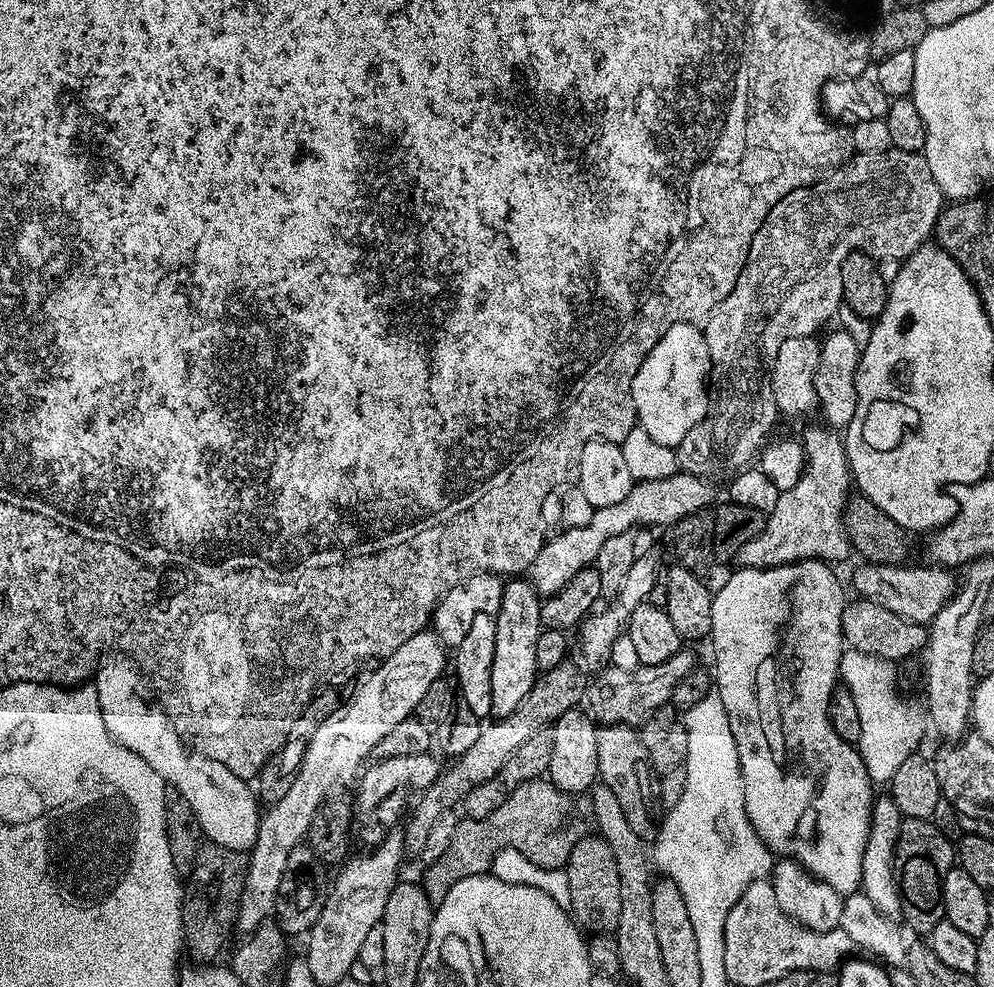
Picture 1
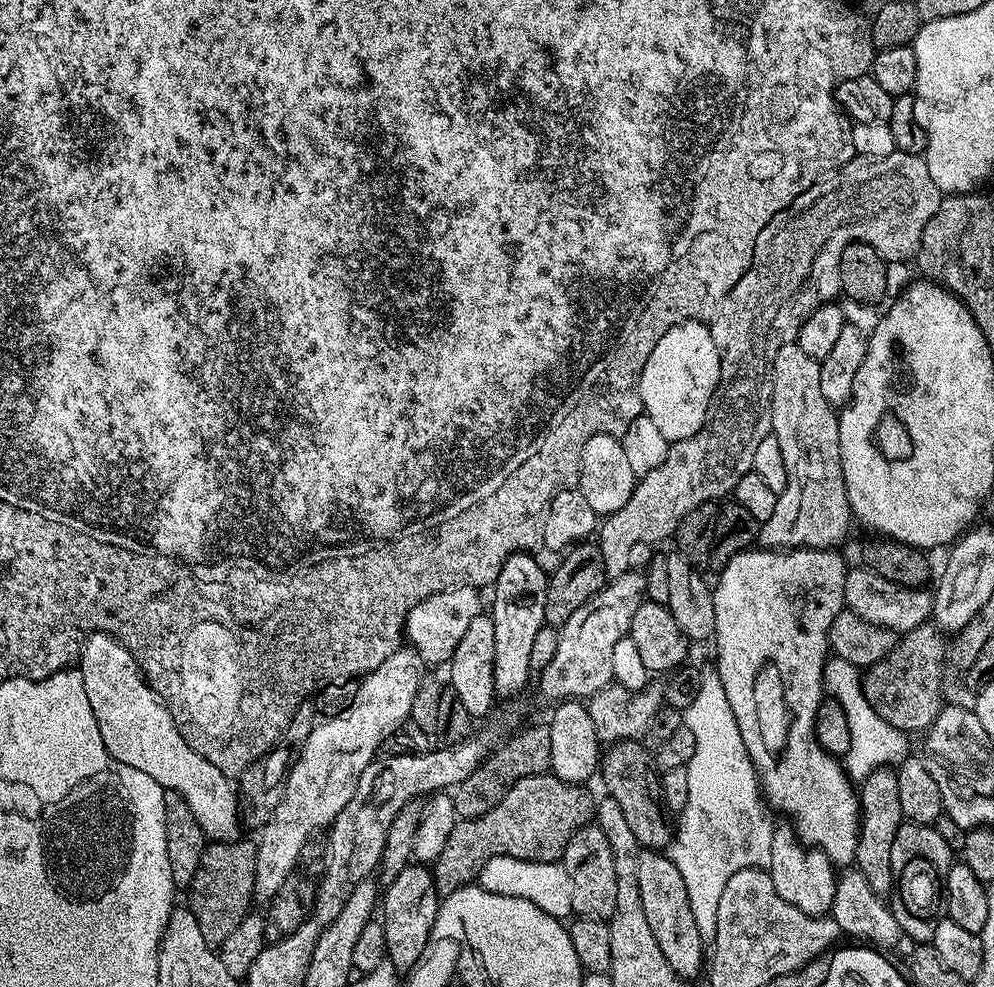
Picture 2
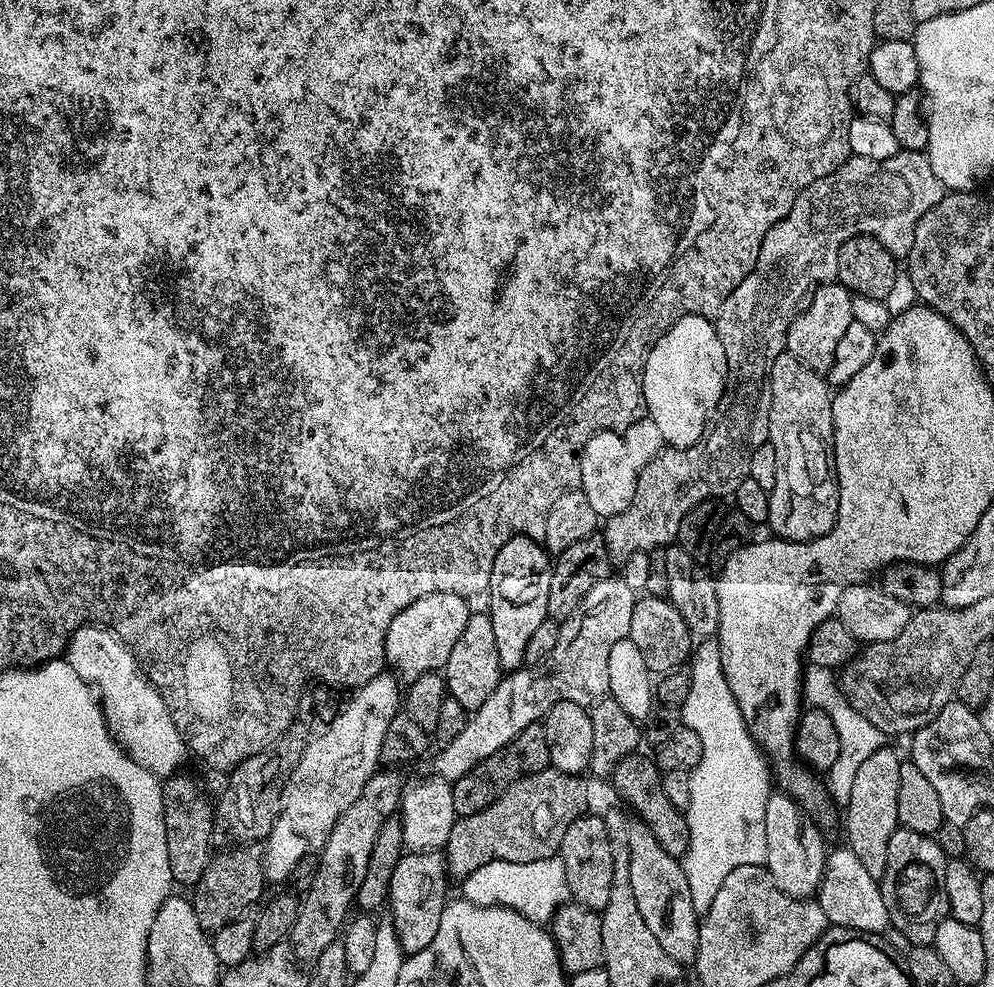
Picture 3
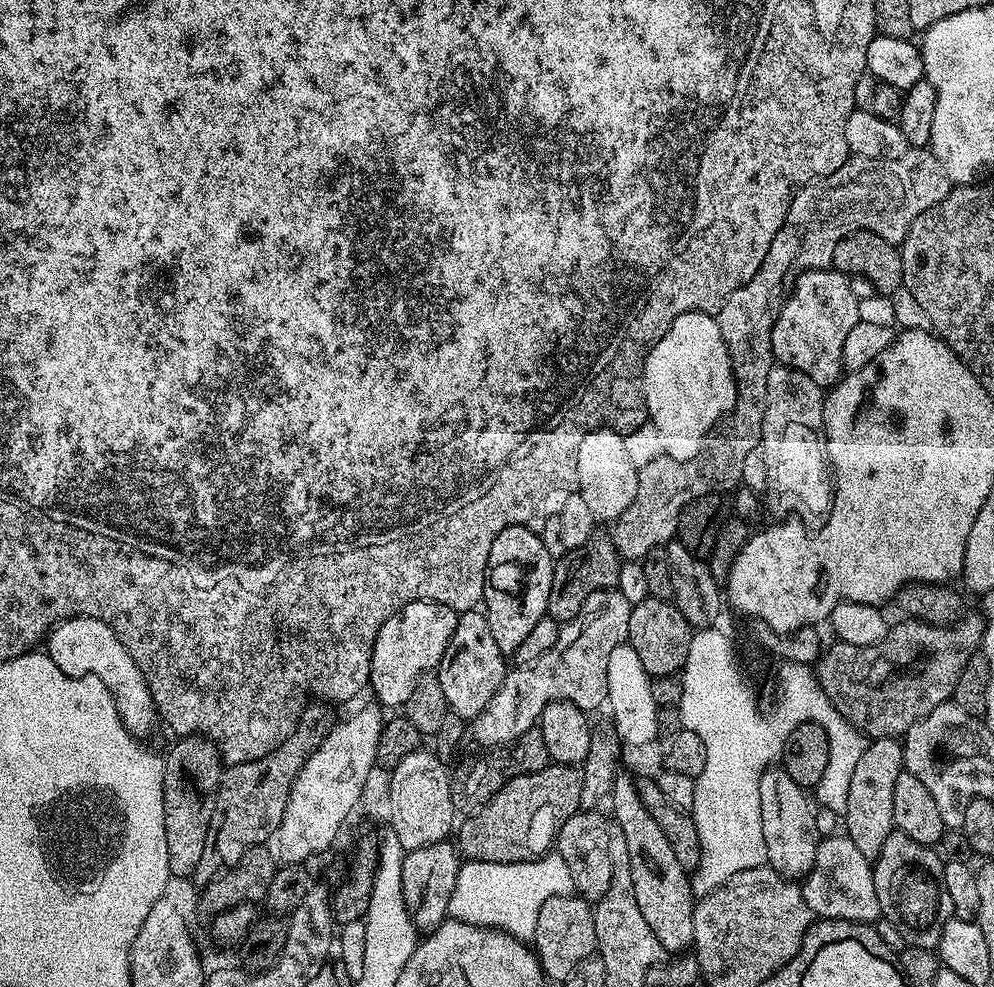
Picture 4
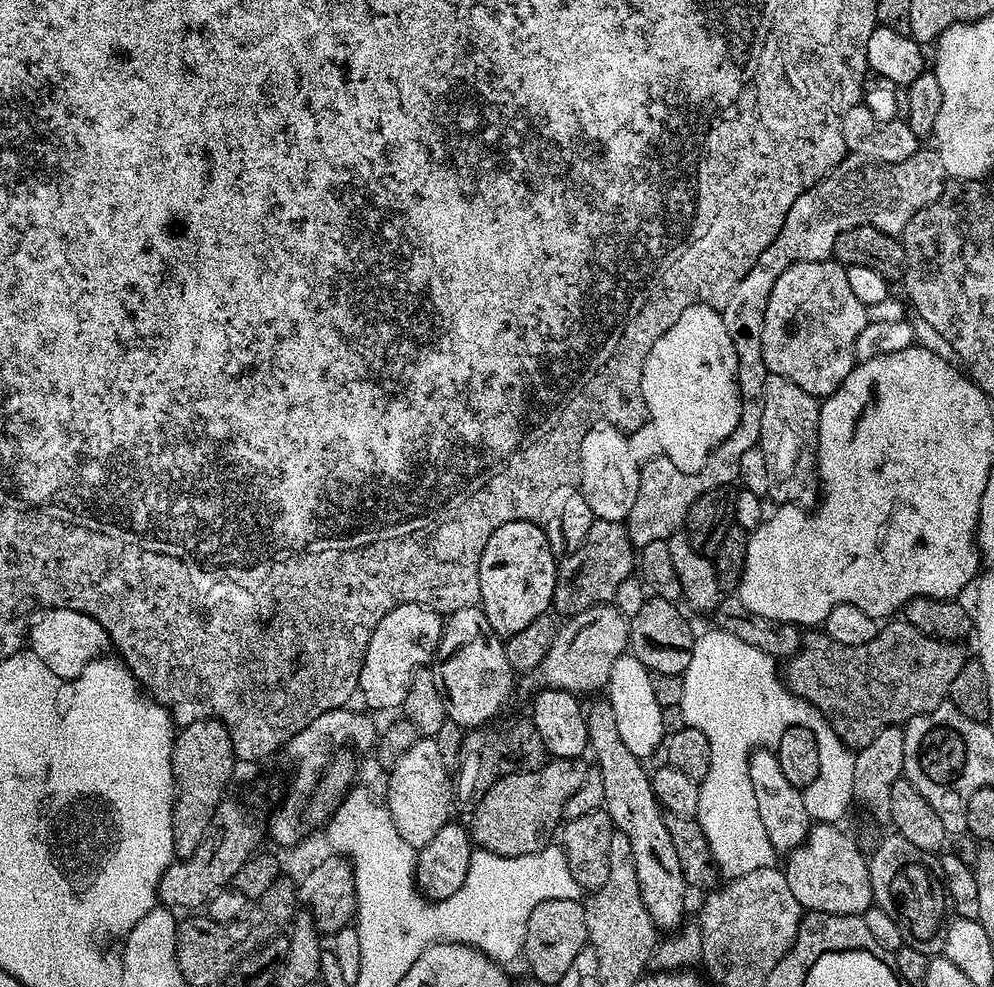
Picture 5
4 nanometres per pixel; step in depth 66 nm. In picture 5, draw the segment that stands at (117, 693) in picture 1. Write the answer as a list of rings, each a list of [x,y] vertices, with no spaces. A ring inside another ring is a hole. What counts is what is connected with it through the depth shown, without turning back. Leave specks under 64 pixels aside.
[[[49,608],[41,611],[39,615],[35,617],[35,620],[36,625],[34,625],[33,628],[31,625],[30,631],[27,633],[27,643],[30,645],[32,653],[46,661],[46,663],[48,663],[48,669],[58,678],[73,680],[75,676],[82,674],[82,670],[87,664],[92,660],[101,659],[101,657],[107,653],[104,651],[109,651],[110,641],[104,627],[94,618],[90,618],[78,610],[70,610],[69,608]]]

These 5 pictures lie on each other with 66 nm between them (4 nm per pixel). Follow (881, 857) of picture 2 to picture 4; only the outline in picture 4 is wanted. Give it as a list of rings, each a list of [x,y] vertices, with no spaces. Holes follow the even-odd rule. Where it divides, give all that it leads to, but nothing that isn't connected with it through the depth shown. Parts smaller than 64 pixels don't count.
[[[882,736],[865,743],[862,758],[858,758],[858,763],[854,766],[854,774],[850,777],[850,790],[846,794],[846,810],[842,814],[842,820],[846,827],[846,835],[852,839],[854,846],[869,862],[874,862],[878,854],[882,854],[882,845],[886,843],[886,838],[895,829],[894,822],[894,786],[898,783],[898,774],[904,768],[904,745],[899,739]]]

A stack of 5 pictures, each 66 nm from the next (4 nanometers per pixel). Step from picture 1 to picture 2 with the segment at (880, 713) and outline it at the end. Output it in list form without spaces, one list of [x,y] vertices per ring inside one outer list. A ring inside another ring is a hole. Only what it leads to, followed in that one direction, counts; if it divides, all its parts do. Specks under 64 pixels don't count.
[[[829,659],[824,666],[824,682],[829,697],[835,698],[847,706],[850,722],[850,750],[842,758],[848,779],[853,782],[863,781],[874,770],[898,766],[910,755],[909,737],[900,728],[890,726],[886,718],[882,718],[867,700],[862,698],[862,672],[855,664],[845,660]]]

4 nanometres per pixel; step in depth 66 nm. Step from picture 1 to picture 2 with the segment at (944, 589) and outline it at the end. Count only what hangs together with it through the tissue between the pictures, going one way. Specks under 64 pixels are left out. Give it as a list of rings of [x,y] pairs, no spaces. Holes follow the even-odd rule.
[[[867,566],[849,567],[844,578],[844,602],[847,611],[858,614],[866,622],[877,624],[879,628],[888,628],[897,634],[914,630],[919,624],[929,623],[932,598],[933,593],[927,587],[907,588],[895,584]]]

